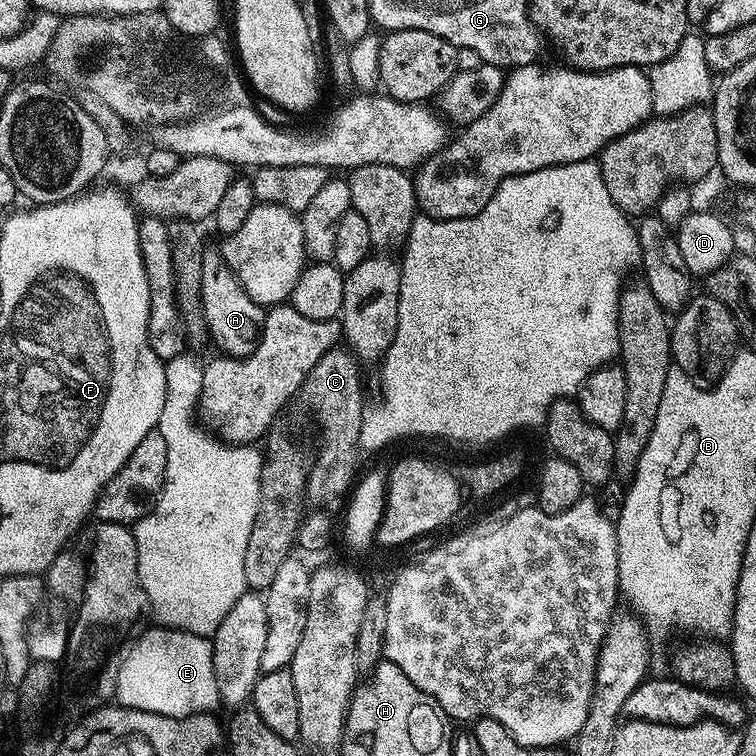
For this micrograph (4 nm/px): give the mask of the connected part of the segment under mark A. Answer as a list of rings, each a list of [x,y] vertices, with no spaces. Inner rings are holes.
[[[205,247],[202,254],[202,290],[200,309],[204,312],[204,328],[212,335],[214,343],[225,356],[248,356],[260,341],[260,329],[264,326],[265,309],[238,282],[234,270],[224,260],[219,247]]]

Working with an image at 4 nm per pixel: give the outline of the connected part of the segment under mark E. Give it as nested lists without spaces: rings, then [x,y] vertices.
[[[155,627],[123,649],[124,657],[114,675],[115,699],[125,708],[150,710],[167,717],[188,717],[213,711],[221,699],[211,641],[193,632]]]

